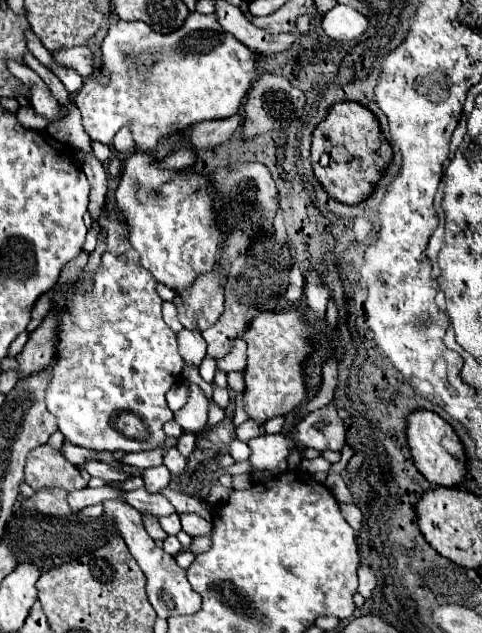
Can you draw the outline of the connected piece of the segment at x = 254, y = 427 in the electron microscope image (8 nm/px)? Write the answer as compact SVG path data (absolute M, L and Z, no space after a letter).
M246 420L244 424L240 424L238 428L236 428L236 436L238 436L238 440L242 440L242 442L248 442L248 440L252 440L252 438L256 438L258 434L264 434L266 430L264 430L264 424L260 424L260 422L256 422L256 420Z

